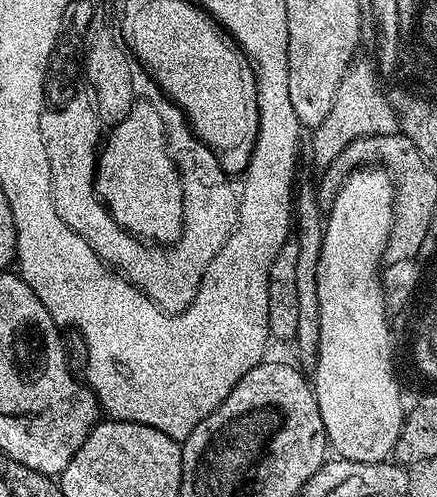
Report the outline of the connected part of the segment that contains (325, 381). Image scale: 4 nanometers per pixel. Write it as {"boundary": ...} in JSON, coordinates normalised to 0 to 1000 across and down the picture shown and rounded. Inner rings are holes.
{"boundary":[[[851,330],[835,332],[810,348],[787,368],[773,386],[773,394],[755,410],[746,445],[739,449],[739,479],[735,483],[735,519],[725,535],[728,588],[719,596],[719,608],[730,618],[735,632],[732,674],[725,680],[725,704],[719,730],[723,761],[719,759],[719,783],[728,805],[728,829],[737,829],[737,853],[751,879],[753,899],[776,920],[792,926],[819,926],[822,930],[874,930],[904,907],[906,887],[915,875],[915,863],[924,859],[929,809],[915,803],[915,769],[906,763],[906,736],[897,730],[897,664],[888,658],[892,624],[881,610],[881,569],[870,569],[870,527],[881,525],[881,503],[895,475],[897,443],[904,435],[906,376],[902,358],[886,340],[867,338]]]}

